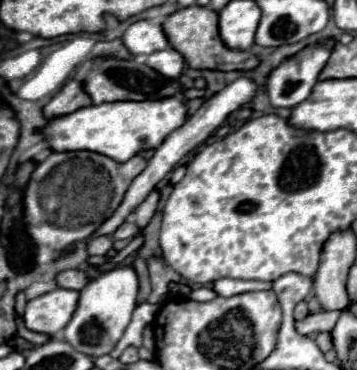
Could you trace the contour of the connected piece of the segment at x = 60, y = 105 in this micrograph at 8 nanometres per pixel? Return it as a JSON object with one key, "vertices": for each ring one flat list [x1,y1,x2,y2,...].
{"vertices":[[70,79,52,97,52,101,44,107,44,115,46,115,46,119,52,119,52,117,68,115,68,113,72,113,72,111,76,111,80,107,86,107,86,105,92,105,92,99,84,91,84,83,82,81,76,81,76,79]]}

